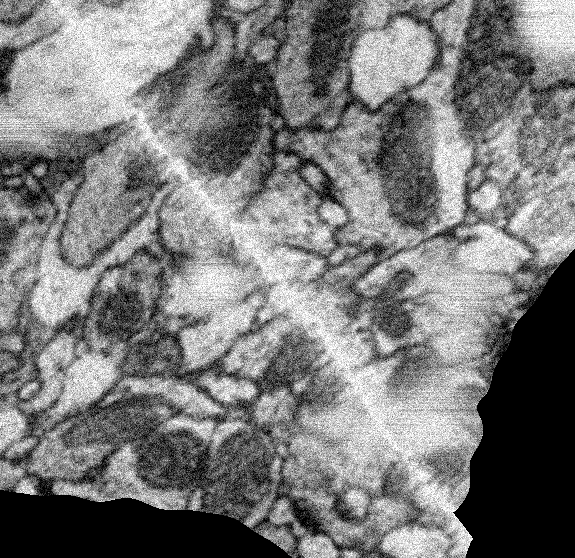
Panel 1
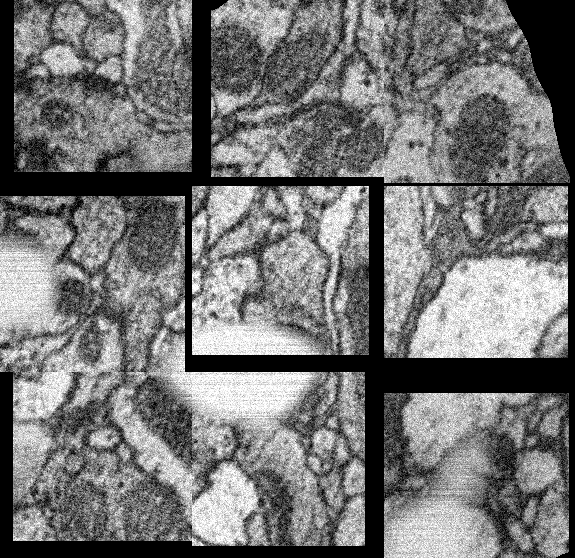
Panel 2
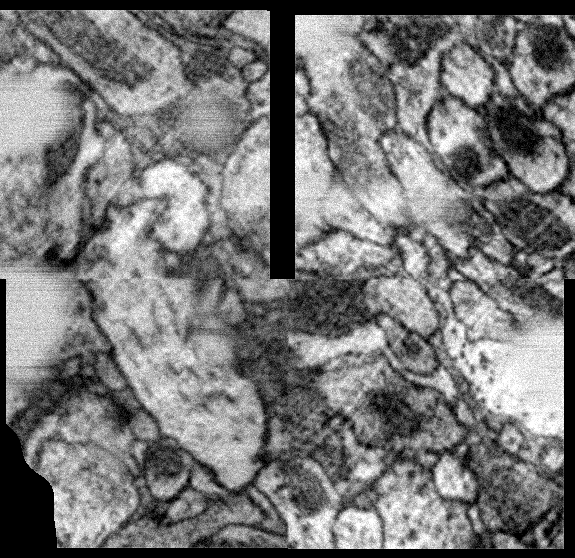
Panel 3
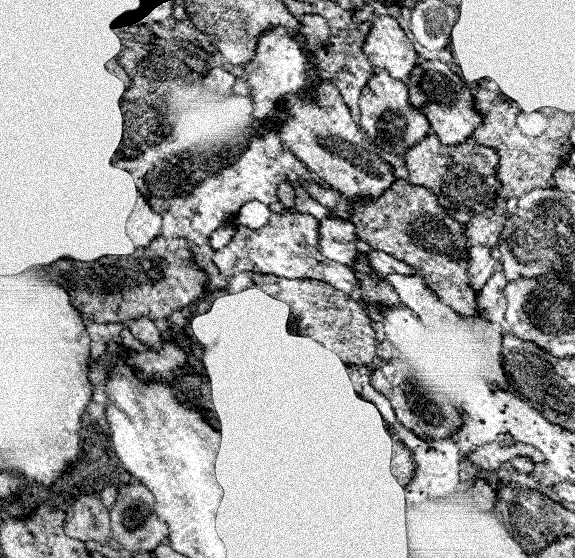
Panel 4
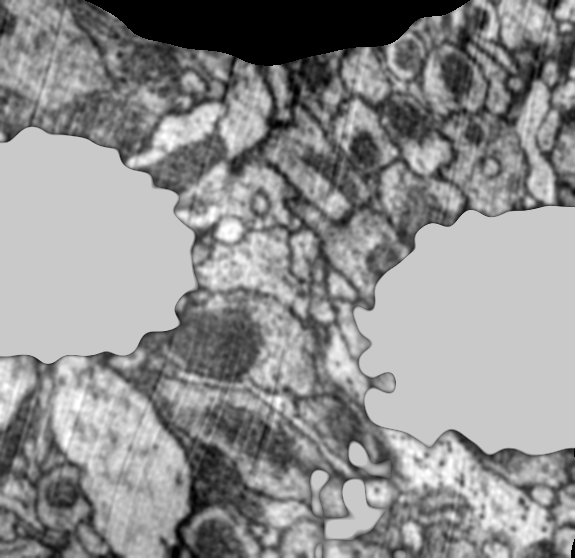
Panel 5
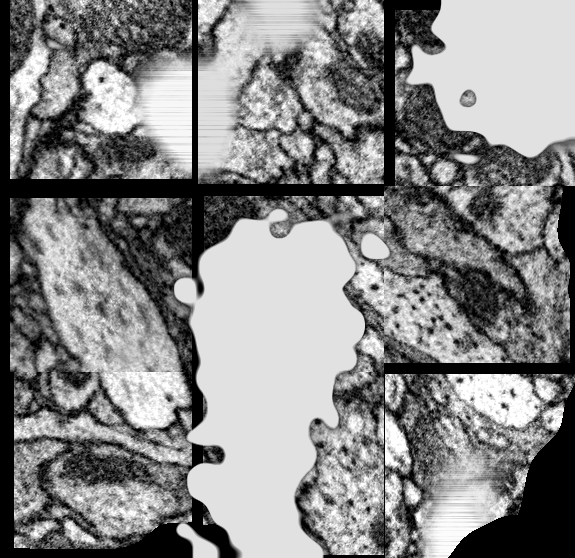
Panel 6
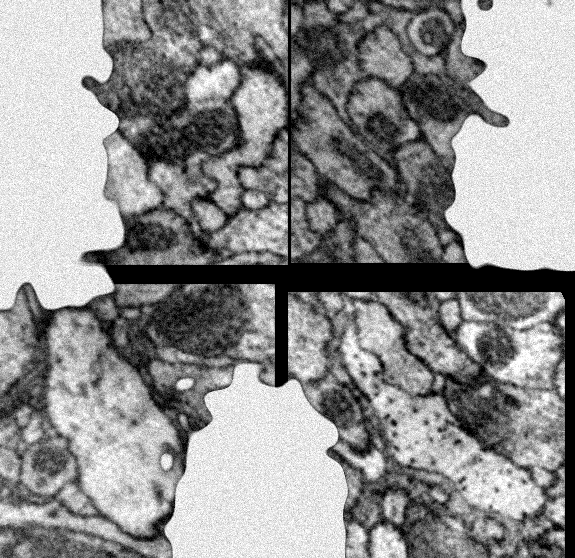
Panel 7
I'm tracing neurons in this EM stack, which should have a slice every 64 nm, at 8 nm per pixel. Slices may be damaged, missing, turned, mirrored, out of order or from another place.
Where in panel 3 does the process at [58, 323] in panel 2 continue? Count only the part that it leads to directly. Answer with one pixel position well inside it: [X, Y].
[462, 140]

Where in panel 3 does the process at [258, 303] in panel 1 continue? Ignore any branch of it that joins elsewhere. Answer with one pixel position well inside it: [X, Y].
[478, 312]

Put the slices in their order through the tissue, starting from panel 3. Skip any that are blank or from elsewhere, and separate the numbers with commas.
3, 6, 7, 5, 4, 1, 2

